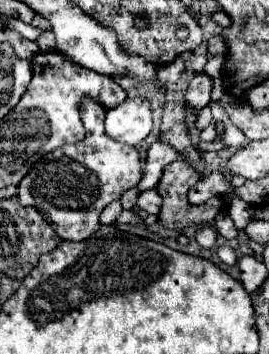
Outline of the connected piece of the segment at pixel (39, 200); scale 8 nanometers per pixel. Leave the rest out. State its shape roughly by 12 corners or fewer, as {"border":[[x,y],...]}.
{"border":[[104,133],[44,155],[18,185],[60,239],[84,241],[142,177],[136,147]]}

